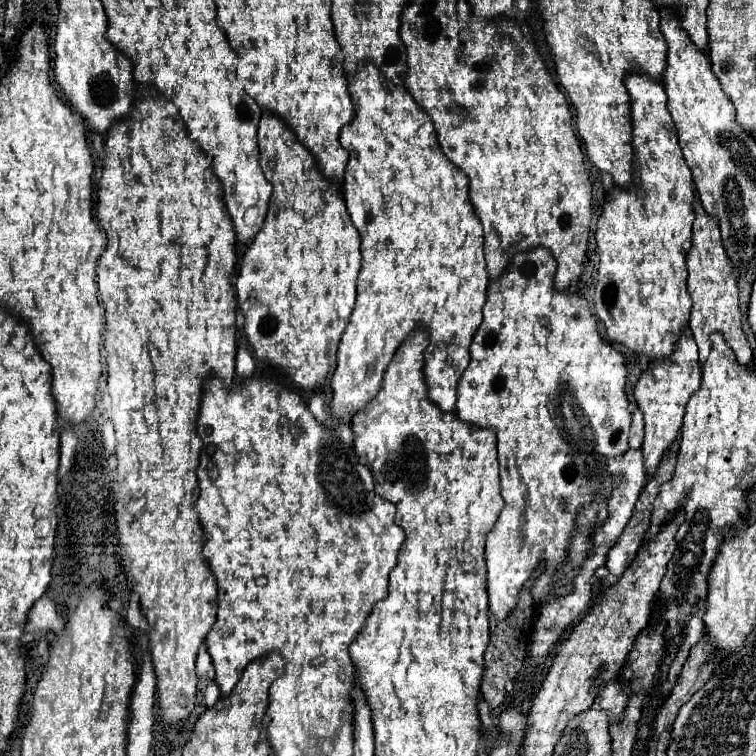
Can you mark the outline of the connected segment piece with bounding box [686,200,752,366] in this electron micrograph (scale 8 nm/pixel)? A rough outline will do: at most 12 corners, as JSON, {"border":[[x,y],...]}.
{"border":[[694,202],[688,328],[700,366],[720,332],[752,364],[718,220]]}

